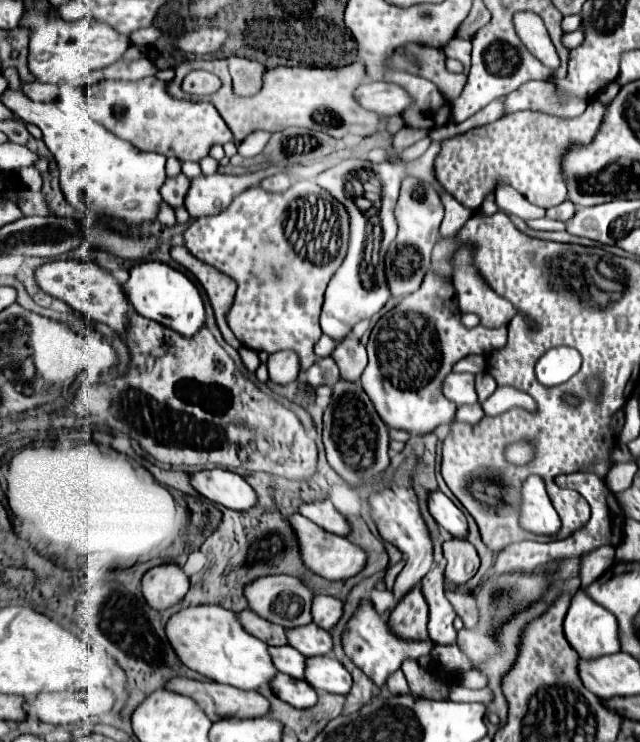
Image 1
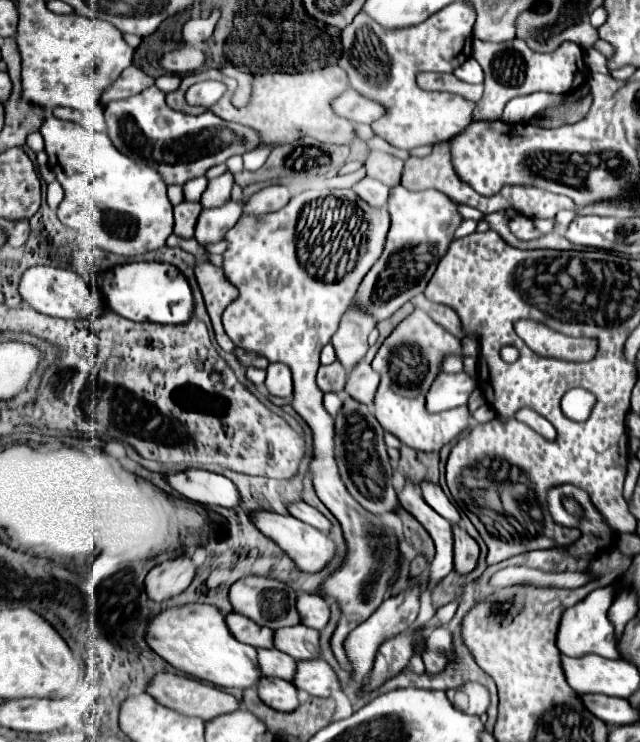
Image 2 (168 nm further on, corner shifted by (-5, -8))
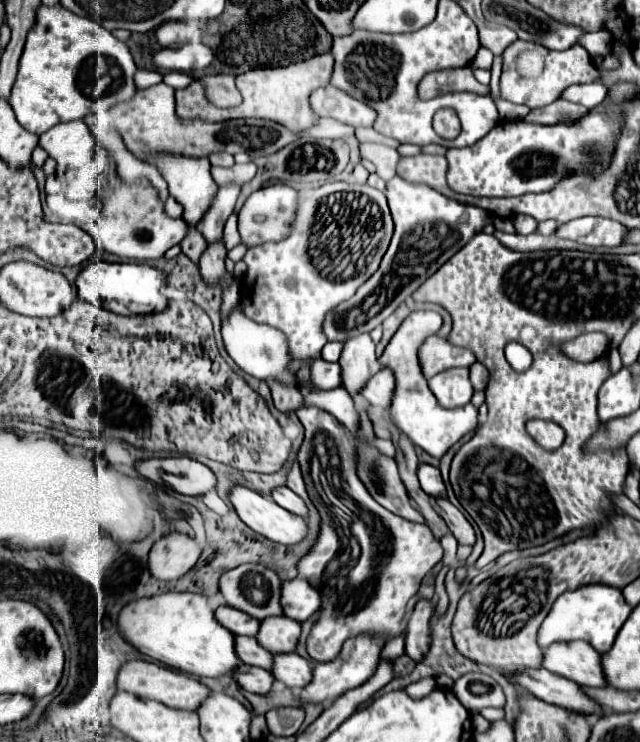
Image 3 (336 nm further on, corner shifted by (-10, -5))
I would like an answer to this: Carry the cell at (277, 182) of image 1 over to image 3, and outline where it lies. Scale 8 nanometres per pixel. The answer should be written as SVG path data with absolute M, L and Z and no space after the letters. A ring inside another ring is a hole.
M283 183L267 185L267 187L253 191L239 211L241 241L247 247L259 245L263 241L281 241L287 235L287 231L291 231L291 221L295 217L295 205L297 205L297 191Z

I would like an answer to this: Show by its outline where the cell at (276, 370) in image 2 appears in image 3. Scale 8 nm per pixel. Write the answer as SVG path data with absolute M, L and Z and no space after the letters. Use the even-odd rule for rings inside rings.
M273 381L271 383L271 395L273 395L273 403L279 411L283 413L289 413L289 411L295 411L299 407L303 407L303 395L301 395L301 389L299 385L295 383L281 383L281 381Z

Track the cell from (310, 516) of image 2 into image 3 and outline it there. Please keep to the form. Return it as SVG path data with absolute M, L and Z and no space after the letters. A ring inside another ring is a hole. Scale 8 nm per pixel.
M279 487L279 489L275 489L275 491L273 491L273 501L275 501L277 505L281 505L283 509L299 515L299 517L307 517L307 515L309 515L309 509L307 509L305 501L303 501L297 493L293 493L289 487Z

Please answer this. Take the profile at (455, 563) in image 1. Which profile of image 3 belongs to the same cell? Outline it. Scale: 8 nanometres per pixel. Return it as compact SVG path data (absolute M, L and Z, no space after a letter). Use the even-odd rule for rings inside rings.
M445 497L437 499L437 503L441 505L441 509L445 511L443 513L443 521L447 523L447 527L451 529L451 533L455 535L457 543L459 545L475 545L475 531L471 527L471 523L465 519L465 515L451 503L447 501Z

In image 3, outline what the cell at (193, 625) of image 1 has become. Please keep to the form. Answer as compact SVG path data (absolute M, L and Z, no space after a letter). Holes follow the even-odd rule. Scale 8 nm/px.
M163 593L129 603L119 615L119 629L127 641L141 653L189 675L223 677L231 675L241 659L235 651L235 635L225 629L205 595L199 593Z

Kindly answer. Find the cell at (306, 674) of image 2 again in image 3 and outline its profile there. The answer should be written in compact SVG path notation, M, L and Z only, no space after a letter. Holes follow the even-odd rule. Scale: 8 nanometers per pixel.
M297 653L275 655L275 669L271 669L271 673L277 681L285 683L291 689L303 689L313 679L311 663Z

